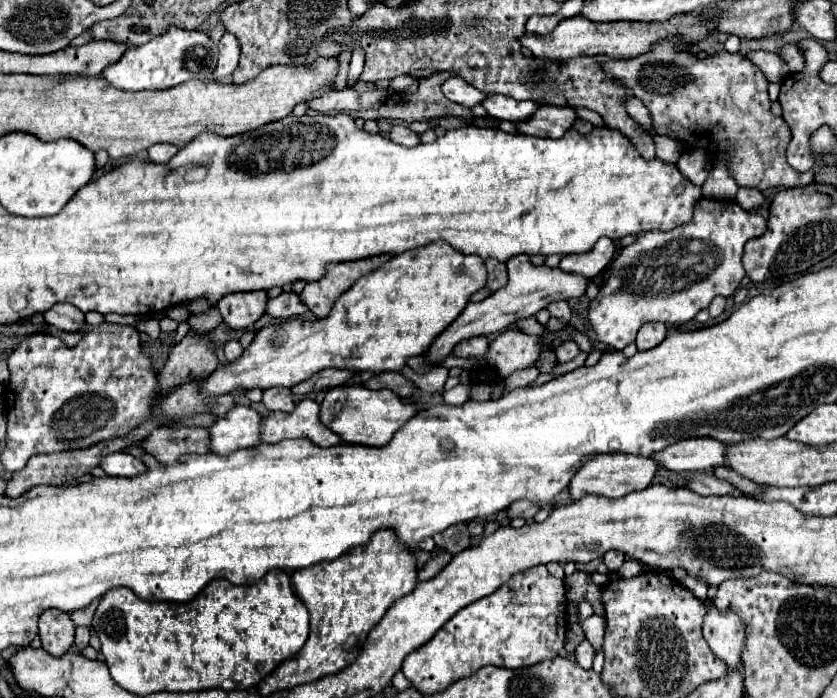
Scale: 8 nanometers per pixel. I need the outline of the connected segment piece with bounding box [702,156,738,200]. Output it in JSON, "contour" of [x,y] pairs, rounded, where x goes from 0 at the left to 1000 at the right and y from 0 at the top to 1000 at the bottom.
{"contour":[[[858,223],[851,235],[851,244],[848,244],[843,261],[839,264],[839,275],[841,275],[841,284],[858,284],[858,287],[870,284],[870,287],[875,287],[879,281],[882,266],[877,264],[877,255],[867,244],[867,238],[860,232],[865,232],[865,229],[860,229],[860,223]]]}

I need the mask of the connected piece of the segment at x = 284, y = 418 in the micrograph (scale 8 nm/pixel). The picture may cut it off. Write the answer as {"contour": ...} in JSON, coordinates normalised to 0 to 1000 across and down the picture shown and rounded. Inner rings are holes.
{"contour":[[[370,570],[354,579],[351,590],[320,590],[313,599],[311,633],[330,636],[342,628],[368,628],[373,636],[392,642],[406,636],[406,628],[394,619],[380,599],[380,579]]]}

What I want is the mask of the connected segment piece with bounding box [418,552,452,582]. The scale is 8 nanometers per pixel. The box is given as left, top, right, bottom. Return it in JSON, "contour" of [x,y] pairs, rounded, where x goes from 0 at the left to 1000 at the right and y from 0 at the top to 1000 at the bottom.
{"contour":[[[528,791],[526,797],[519,797],[519,799],[514,799],[511,802],[511,808],[499,819],[499,831],[502,834],[507,834],[507,831],[514,831],[514,828],[519,828],[535,805],[540,802],[540,794],[538,791]]]}

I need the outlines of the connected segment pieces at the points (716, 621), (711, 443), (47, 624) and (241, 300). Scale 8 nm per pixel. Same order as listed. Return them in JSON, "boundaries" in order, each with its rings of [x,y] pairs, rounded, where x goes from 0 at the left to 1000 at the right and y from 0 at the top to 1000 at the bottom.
{"boundaries":[[[[853,865],[846,868],[839,908],[851,934],[855,934],[855,940],[863,943],[872,960],[886,957],[889,894],[875,874],[860,877]]],[[[822,628],[800,636],[798,642],[784,648],[779,659],[784,659],[786,670],[800,676],[820,676],[820,673],[848,673],[853,668],[865,665],[867,636],[853,628]]],[[[53,874],[45,894],[50,928],[62,940],[74,940],[88,923],[88,891],[72,874]]],[[[315,415],[308,418],[280,418],[280,421],[270,421],[258,438],[265,447],[268,461],[275,470],[296,470],[299,464],[303,464],[318,441],[320,424]]]]}

